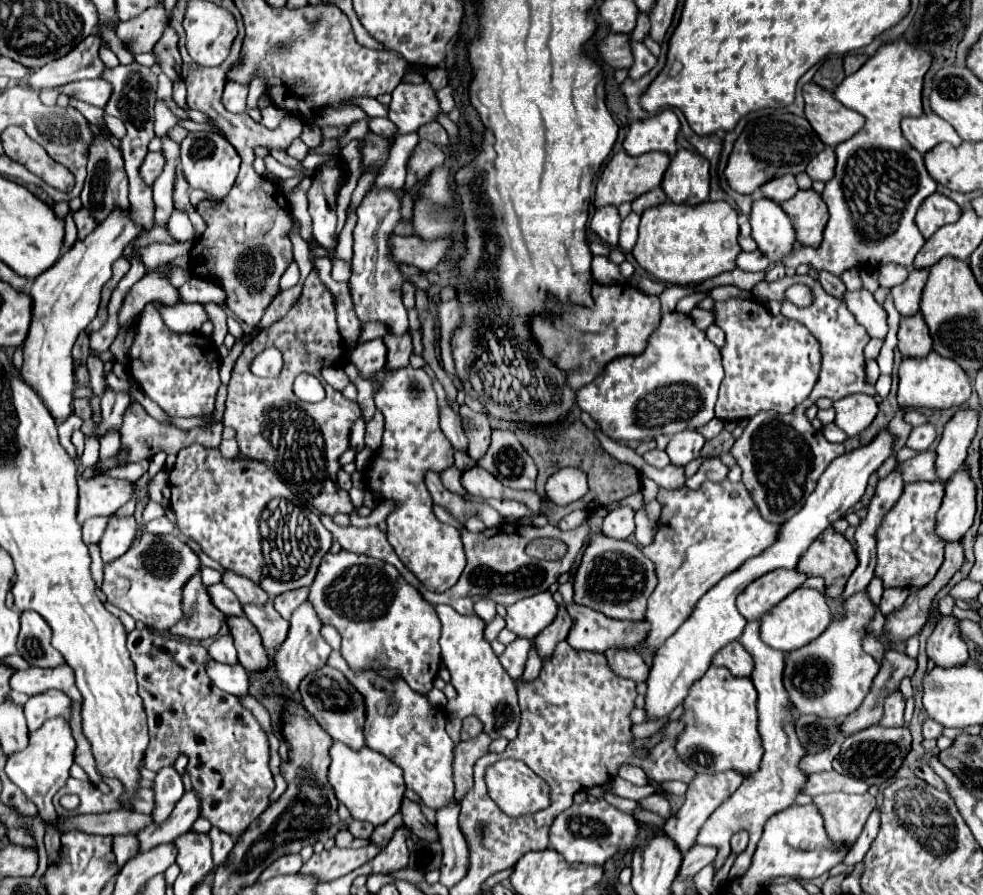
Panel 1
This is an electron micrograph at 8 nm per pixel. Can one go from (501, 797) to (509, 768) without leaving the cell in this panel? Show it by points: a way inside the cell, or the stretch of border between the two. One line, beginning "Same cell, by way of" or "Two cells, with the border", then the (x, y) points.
Same cell, by way of (508, 783)

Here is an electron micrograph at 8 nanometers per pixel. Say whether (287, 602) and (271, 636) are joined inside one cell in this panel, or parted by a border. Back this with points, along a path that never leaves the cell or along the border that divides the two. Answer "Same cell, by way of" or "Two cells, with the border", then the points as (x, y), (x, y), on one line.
Two cells, with the border (273, 598), (274, 607), (278, 610), (278, 613), (280, 613), (280, 615), (284, 619), (289, 620)

